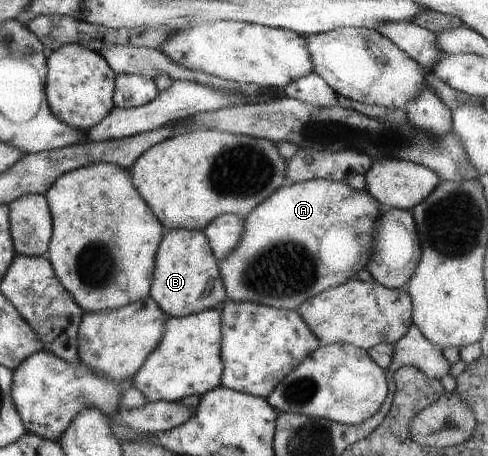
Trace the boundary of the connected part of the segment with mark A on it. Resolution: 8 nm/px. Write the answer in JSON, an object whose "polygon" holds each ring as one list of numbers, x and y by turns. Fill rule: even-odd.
{"polygon":[[312,179,282,185,248,214,238,246,218,261,228,298,280,309,297,309,319,292,348,282,356,271,332,272,319,255,321,238,336,223,348,224,356,230,359,242,364,246,356,267,360,272,365,263,370,262,374,222,380,214,380,204,368,190,355,189,345,181]]}

